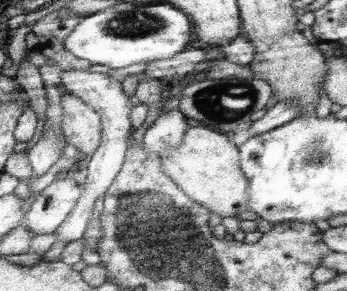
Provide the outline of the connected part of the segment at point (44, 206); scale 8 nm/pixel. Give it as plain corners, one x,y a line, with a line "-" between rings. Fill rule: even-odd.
59,175
42,190
30,206
21,226
37,234
52,234
81,200
83,186
78,180

